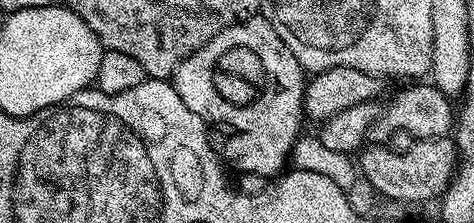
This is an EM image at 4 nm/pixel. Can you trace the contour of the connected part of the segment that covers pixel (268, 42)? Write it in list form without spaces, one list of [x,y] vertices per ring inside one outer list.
[[[253,17],[222,29],[178,65],[170,82],[186,101],[186,109],[198,113],[205,124],[217,123],[236,134],[225,141],[222,155],[225,160],[233,158],[238,170],[276,177],[289,166],[292,146],[306,122],[306,72],[267,19]]]

